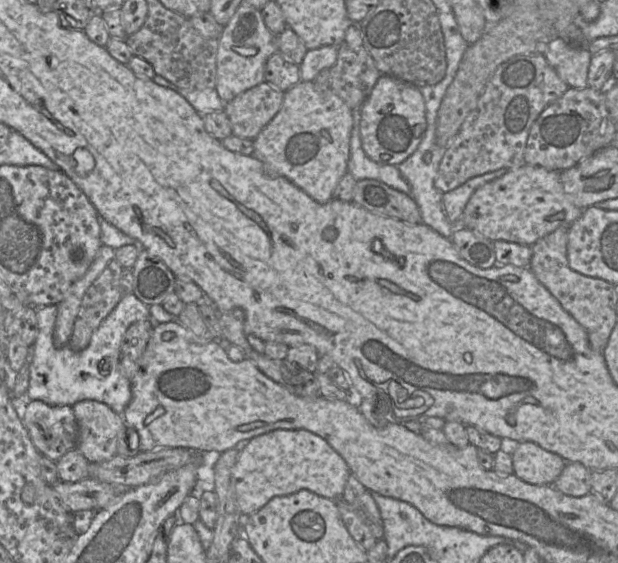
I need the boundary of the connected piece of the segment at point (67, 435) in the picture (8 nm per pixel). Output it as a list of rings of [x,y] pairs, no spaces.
[[[28,401],[21,420],[37,450],[55,462],[77,446],[78,424],[72,406]]]

